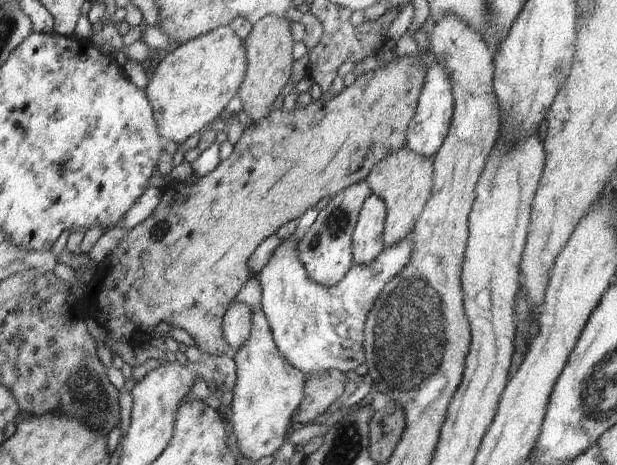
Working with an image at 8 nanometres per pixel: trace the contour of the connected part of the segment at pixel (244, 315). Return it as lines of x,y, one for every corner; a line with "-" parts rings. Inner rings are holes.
232,303
223,318
222,333
228,349
238,351
250,337
252,329
251,309
244,303

